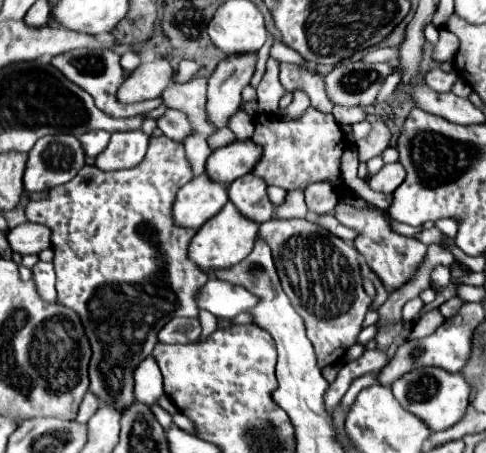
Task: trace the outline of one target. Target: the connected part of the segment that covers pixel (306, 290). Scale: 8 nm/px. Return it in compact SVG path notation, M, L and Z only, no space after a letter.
M269 219L259 227L259 237L271 247L283 291L305 321L319 367L337 363L355 343L371 305L371 297L363 291L355 245L307 219Z

